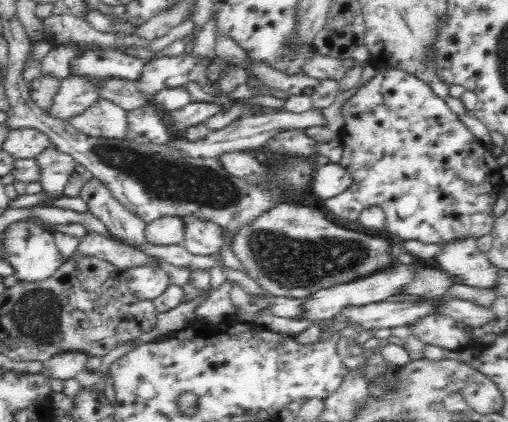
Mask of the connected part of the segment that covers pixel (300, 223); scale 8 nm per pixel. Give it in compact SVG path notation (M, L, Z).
M281 204L268 212L261 214L254 222L241 227L241 231L231 238L231 249L238 260L243 263L245 271L254 279L261 289L276 297L306 298L319 290L330 288L342 283L349 283L362 279L374 271L388 269L396 263L402 265L414 265L414 256L408 251L402 251L402 255L392 258L388 249L391 243L378 235L365 235L339 227L336 223L328 221L322 211L312 207L302 207L299 204Z

